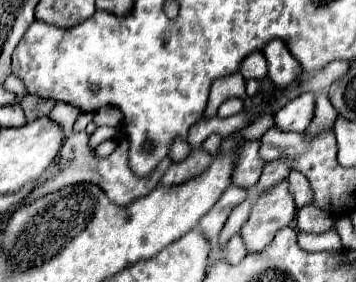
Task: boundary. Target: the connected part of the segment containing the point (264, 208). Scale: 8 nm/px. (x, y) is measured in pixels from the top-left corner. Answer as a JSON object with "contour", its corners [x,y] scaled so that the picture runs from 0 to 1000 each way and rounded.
{"contour":[[[806,631],[739,681],[705,745],[705,773],[677,809],[677,844],[699,901],[756,872],[772,830],[812,801],[829,773],[829,716],[812,681]]]}

